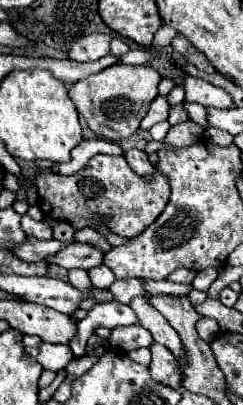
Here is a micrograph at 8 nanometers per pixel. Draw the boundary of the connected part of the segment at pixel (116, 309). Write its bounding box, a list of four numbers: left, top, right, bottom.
[70,301,138,357]

